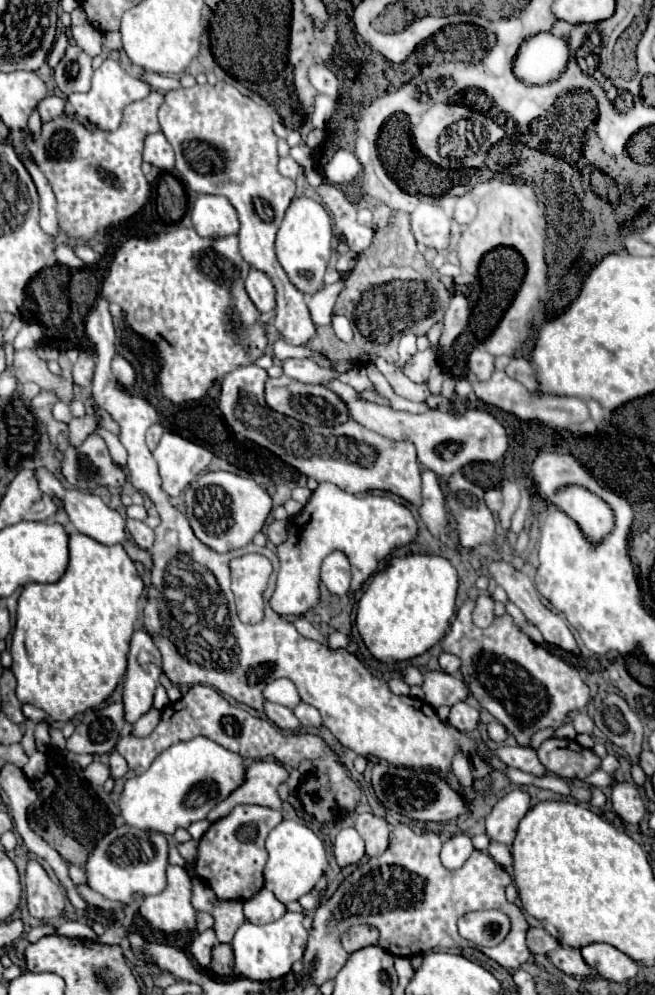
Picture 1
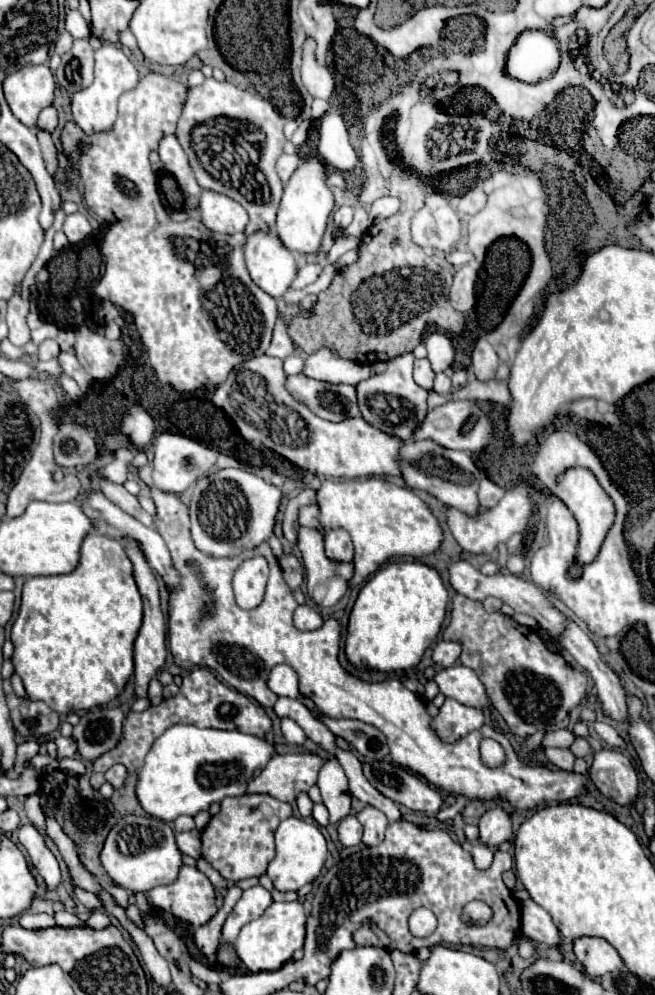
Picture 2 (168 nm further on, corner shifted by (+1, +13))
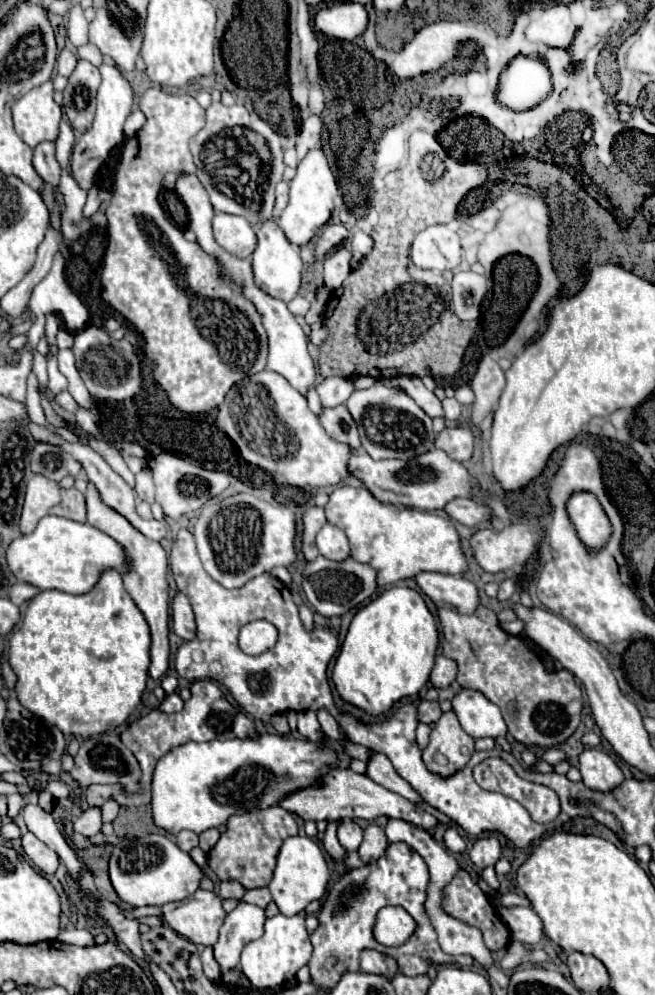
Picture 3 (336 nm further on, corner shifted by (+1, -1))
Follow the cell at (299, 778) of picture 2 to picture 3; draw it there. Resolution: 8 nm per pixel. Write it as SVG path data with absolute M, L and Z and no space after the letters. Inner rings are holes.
M331 769L327 775L323 775L321 785L313 785L303 791L297 791L297 793L289 795L285 801L281 801L279 805L283 809L287 809L289 813L297 813L305 821L321 821L321 819L343 821L343 819L351 819L351 817L373 821L373 819L385 815L389 819L403 819L415 827L425 829L425 831L431 831L439 823L423 807L417 807L415 803L407 801L405 797L371 781L367 775L359 775L351 769Z

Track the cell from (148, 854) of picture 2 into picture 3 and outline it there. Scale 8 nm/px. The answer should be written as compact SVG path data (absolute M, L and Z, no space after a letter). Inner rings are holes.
M145 835L137 839L121 839L121 843L115 845L109 859L109 875L117 895L125 903L133 907L143 907L165 905L193 895L203 879L203 869L169 837Z

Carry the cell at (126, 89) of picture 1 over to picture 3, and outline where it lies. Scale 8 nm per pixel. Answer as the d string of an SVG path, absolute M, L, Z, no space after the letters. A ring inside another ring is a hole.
M101 65L99 71L101 71L103 81L101 81L99 93L97 93L95 121L93 121L93 127L79 137L79 141L73 147L73 155L71 155L71 177L85 191L89 191L91 187L97 185L97 175L99 175L101 165L109 157L111 149L117 147L125 139L123 125L125 125L125 119L129 117L129 113L133 111L133 89L129 85L129 81L121 75L121 71L113 65Z

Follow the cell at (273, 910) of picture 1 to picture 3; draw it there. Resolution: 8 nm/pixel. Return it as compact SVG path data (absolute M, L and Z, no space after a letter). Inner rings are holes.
M239 901L239 905L227 915L219 941L213 945L213 953L223 971L235 969L239 965L239 955L243 947L263 935L265 911L257 905Z

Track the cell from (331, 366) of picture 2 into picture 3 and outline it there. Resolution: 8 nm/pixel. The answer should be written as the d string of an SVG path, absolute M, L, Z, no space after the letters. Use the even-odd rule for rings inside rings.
M327 377L317 385L317 393L321 397L323 407L337 407L343 405L349 395L353 393L353 383L351 379L341 379L341 377Z

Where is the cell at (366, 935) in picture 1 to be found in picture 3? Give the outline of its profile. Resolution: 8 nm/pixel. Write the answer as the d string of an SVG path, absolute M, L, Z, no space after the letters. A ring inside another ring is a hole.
M363 951L361 953L361 971L385 975L385 979L393 979L393 975L397 975L397 961L391 957L385 957L379 951Z

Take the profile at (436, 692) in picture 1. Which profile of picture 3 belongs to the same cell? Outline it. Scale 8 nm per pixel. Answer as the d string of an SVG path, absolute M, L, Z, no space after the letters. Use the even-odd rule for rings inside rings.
M461 689L453 697L453 711L465 733L471 737L505 737L507 725L495 703L491 703L483 693Z

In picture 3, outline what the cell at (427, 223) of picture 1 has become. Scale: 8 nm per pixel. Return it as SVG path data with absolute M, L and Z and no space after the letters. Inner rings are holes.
M433 225L423 229L413 241L411 261L419 269L455 269L461 263L459 235L451 225Z

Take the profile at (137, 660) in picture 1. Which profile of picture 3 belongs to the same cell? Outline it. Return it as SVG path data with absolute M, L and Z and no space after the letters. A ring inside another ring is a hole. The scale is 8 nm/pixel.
M93 483L87 485L85 491L87 499L87 523L101 529L103 533L111 535L115 541L119 541L127 555L129 555L129 573L123 575L123 583L139 611L143 613L145 621L149 623L151 629L151 667L149 667L149 677L151 679L161 679L163 673L167 671L169 665L169 639L167 639L167 621L169 621L169 581L167 581L167 571L169 571L169 561L167 561L167 551L163 549L161 543L147 539L141 535L121 513L113 511L109 505L103 503L101 495L97 495L97 489Z

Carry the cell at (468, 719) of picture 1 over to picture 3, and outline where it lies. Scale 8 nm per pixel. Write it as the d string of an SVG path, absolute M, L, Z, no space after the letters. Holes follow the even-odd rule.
M453 711L443 713L431 731L429 745L423 749L423 763L435 775L455 775L469 763L473 745L475 739L461 729L457 715Z

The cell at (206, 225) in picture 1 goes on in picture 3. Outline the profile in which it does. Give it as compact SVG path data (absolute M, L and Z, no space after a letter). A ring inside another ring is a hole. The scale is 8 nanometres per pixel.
M215 213L213 233L215 233L215 241L225 251L229 251L231 255L235 255L239 259L245 259L255 251L257 237L245 217Z

